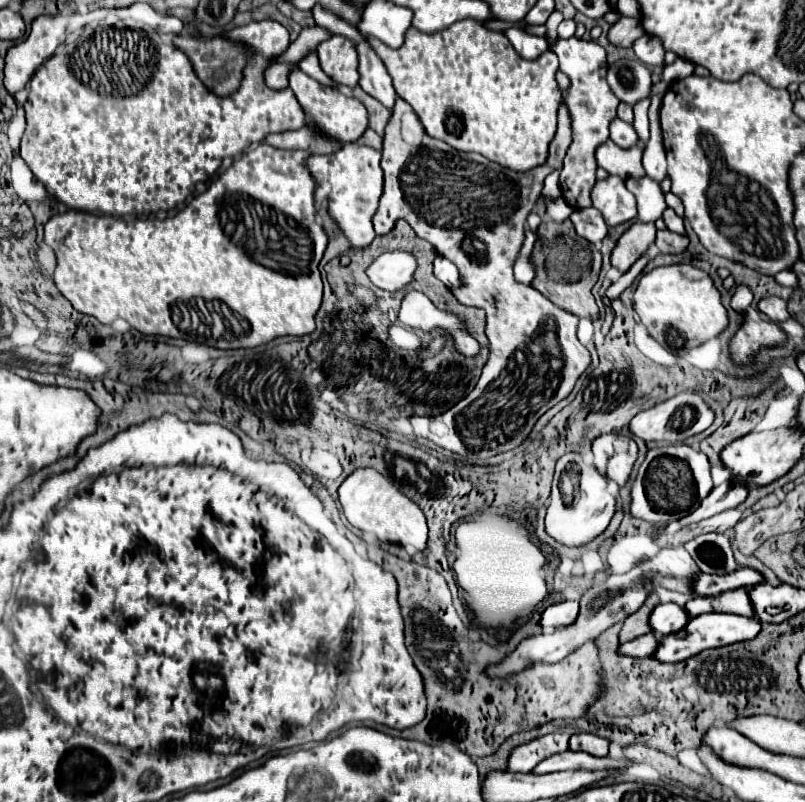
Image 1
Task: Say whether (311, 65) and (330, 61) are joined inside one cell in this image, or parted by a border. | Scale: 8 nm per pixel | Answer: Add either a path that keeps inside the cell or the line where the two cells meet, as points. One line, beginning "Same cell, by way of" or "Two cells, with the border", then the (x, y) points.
Two cells, with the border (316, 54), (318, 55), (318, 60), (321, 69), (323, 69), (323, 71), (329, 77), (331, 77), (333, 81), (336, 81), (338, 84)

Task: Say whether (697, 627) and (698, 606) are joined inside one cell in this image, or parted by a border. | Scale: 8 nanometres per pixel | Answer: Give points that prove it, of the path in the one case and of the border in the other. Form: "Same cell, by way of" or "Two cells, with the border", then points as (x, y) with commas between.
Two cells, with the border (690, 618), (698, 617), (699, 615), (704, 615), (705, 613), (730, 613), (735, 615), (747, 616), (748, 618), (755, 617)

